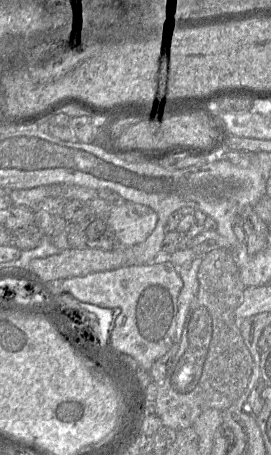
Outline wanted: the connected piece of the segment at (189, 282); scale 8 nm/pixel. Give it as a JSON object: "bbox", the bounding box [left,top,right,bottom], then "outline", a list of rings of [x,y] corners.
{"bbox":[176,256,203,349],"outline":[[[197,256],[191,262],[178,268],[178,273],[183,281],[183,287],[178,296],[178,313],[176,324],[176,338],[179,349],[180,337],[183,332],[190,305],[198,293],[199,281],[198,271],[203,256]]]}

